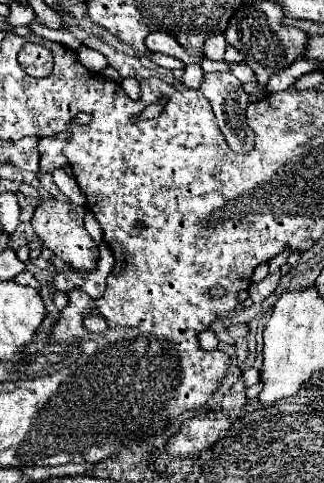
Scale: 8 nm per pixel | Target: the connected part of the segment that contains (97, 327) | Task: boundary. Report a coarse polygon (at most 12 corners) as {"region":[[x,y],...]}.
{"region":[[89,313],[84,327],[93,333],[102,333],[107,322],[98,313]]}

